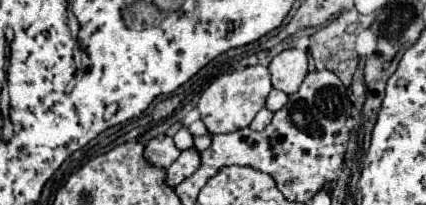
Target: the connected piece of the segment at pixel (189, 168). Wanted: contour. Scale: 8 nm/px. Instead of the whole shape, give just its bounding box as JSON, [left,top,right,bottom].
[166,149,200,187]

